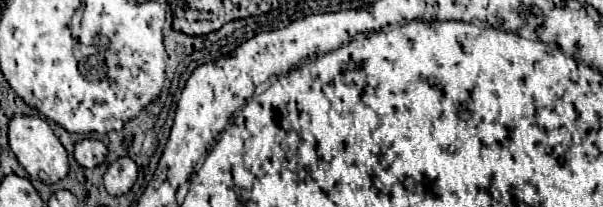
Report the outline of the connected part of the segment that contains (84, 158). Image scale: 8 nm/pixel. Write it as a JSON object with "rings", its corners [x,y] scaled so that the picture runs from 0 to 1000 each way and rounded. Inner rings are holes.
{"rings":[[[141,667],[141,676],[134,676],[134,686],[124,696],[124,773],[138,812],[158,812],[158,802],[164,802],[174,773],[174,744],[177,744],[177,715],[164,676]]]}

